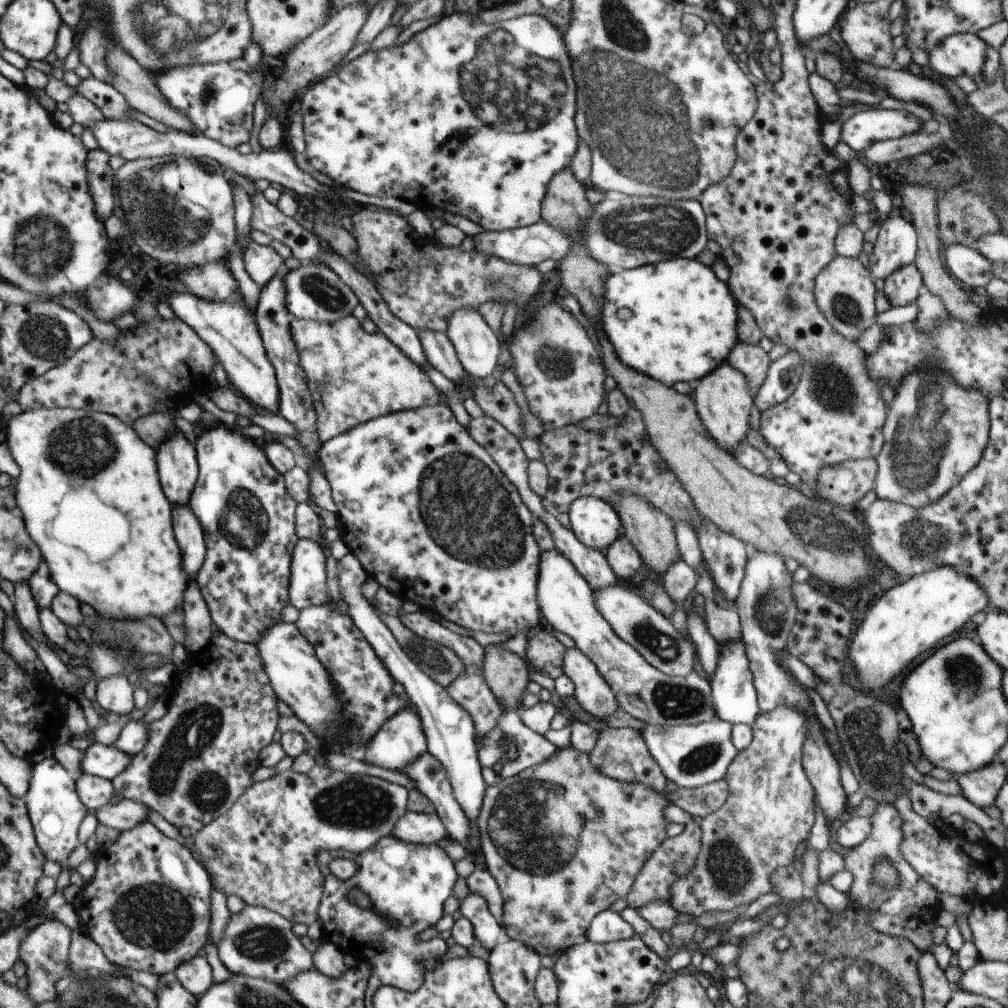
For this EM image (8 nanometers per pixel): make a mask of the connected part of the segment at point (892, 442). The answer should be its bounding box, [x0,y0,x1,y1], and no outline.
[875,369,989,509]

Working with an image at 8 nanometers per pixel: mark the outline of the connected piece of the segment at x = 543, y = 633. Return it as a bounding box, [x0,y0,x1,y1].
[526,627,566,671]

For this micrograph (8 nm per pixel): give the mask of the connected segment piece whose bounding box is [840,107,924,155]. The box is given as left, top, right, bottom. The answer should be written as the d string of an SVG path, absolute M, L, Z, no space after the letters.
M872 107L868 111L856 112L842 124L840 141L846 143L857 155L877 141L912 135L920 130L923 123L906 111Z

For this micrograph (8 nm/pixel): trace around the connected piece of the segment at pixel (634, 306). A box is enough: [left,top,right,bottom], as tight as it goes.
[599,257,739,387]

